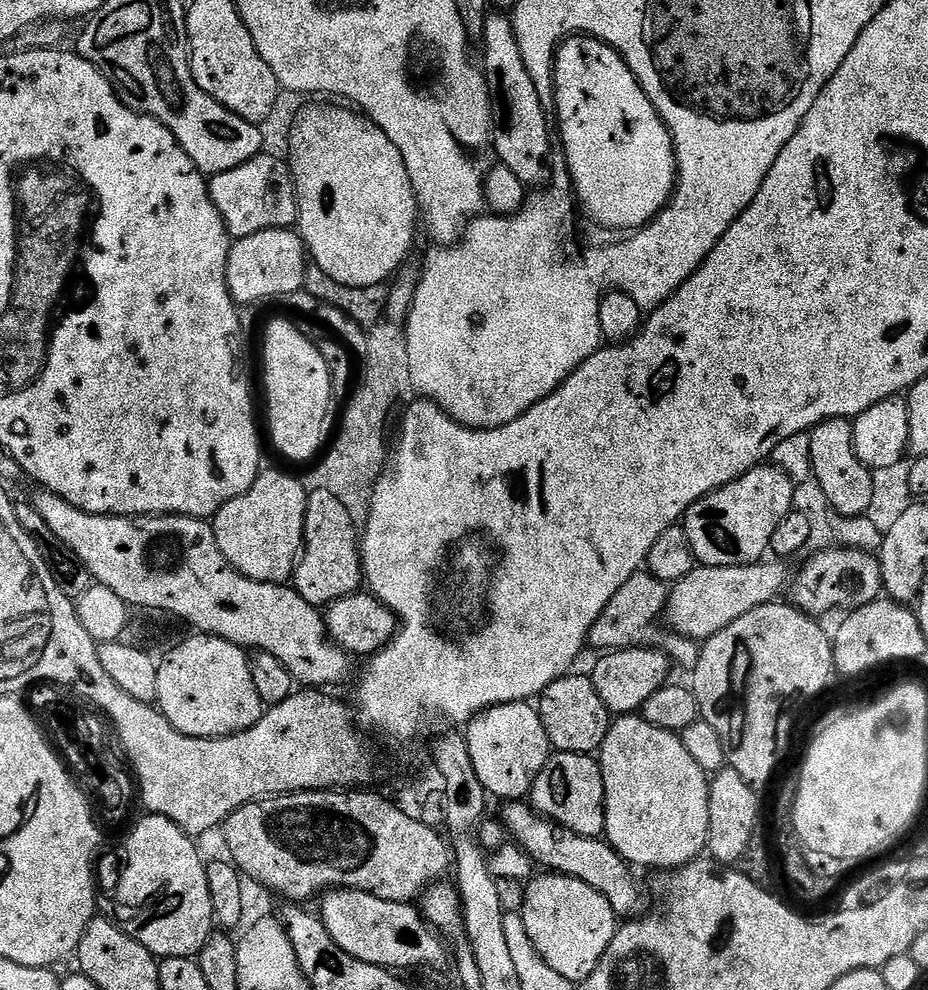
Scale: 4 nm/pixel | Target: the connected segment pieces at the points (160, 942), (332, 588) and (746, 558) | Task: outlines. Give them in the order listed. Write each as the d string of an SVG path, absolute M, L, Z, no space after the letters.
M155 814L139 817L123 841L124 869L116 884L116 901L106 912L118 928L157 958L199 957L217 927L206 860L200 857L195 843L170 818Z
M328 491L309 492L306 518L311 526L304 529L304 547L294 573L298 595L311 604L327 606L338 598L361 591L365 583L364 561L360 559L361 537L354 530L345 528L340 504Z
M757 466L734 482L715 488L711 494L694 502L694 506L690 506L688 513L684 515L682 527L686 530L686 538L690 538L690 550L694 550L697 565L709 568L761 563L770 549L770 538L774 538L774 530L778 530L778 522L782 522L782 518L786 518L786 514L793 511L792 499L796 496L796 490L797 485L782 469L775 466Z

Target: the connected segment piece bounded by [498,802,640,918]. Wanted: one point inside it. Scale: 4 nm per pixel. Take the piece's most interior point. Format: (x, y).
(591, 859)

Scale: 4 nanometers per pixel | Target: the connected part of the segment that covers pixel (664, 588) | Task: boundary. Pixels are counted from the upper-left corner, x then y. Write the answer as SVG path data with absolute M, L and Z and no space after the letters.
M647 570L635 572L630 578L630 582L626 582L626 586L622 586L622 590L618 590L618 594L614 594L614 598L610 598L610 602L606 602L606 610L602 610L602 614L598 614L598 622L594 622L594 626L590 626L588 644L591 647L601 648L599 651L604 654L621 648L659 645L664 655L675 667L677 664L678 667L685 668L685 670L695 668L701 649L701 645L697 641L691 640L689 636L679 636L673 631L669 631L668 636L664 636L660 640L660 628L656 623L661 623L664 610L668 607L669 591L669 585L654 578L651 572Z

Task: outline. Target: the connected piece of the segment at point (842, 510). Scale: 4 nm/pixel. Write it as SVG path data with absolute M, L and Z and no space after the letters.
M848 418L824 420L811 429L810 458L812 475L820 483L820 492L828 499L828 508L841 516L865 515L874 493L872 472L861 462L852 441L853 421Z

